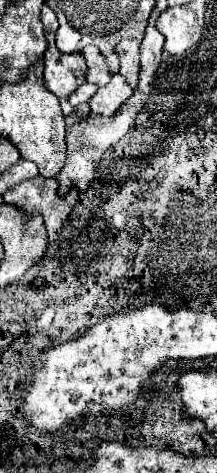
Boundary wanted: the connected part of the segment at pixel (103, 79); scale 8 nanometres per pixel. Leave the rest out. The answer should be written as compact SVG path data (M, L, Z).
M86 46L82 50L82 56L86 60L86 72L84 72L86 82L92 82L96 86L108 84L110 82L110 72L108 72L108 68L106 68L106 64L104 64L102 54L98 52L98 48Z

